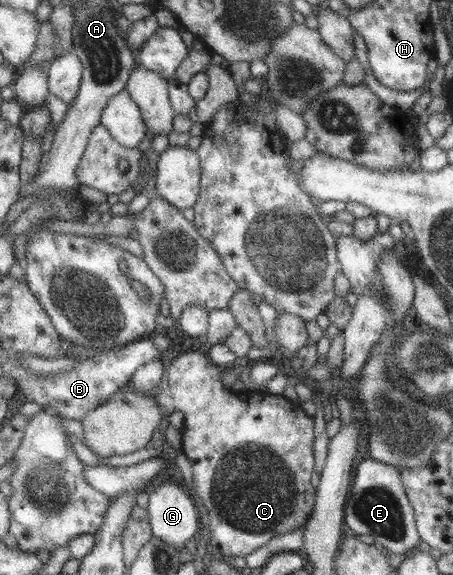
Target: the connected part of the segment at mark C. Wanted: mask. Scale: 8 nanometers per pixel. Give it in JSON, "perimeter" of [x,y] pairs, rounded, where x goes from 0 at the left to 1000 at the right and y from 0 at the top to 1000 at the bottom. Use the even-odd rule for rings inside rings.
{"perimeter":[[[453,605],[435,609],[402,609],[397,616],[380,628],[366,650],[366,666],[342,682],[342,690],[362,711],[362,725],[369,730],[384,715],[402,715],[408,720],[411,739],[408,757],[404,758],[404,784],[419,798],[428,816],[428,835],[437,859],[446,864],[468,903],[464,917],[468,920],[468,957],[494,962],[497,969],[547,969],[565,958],[574,958],[583,948],[592,948],[605,934],[658,922],[675,913],[695,892],[700,871],[704,866],[704,849],[689,843],[689,830],[698,823],[698,729],[680,722],[667,710],[667,701],[653,696],[640,696],[627,685],[600,685],[592,680],[565,677],[558,682],[534,673],[503,677],[490,664],[490,645],[497,638],[472,631],[464,621],[455,621]]]}

